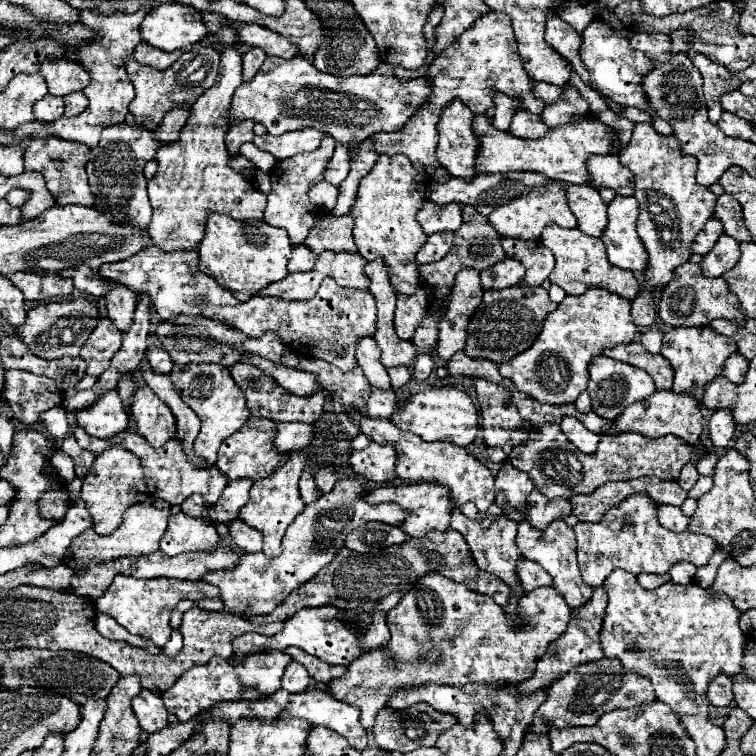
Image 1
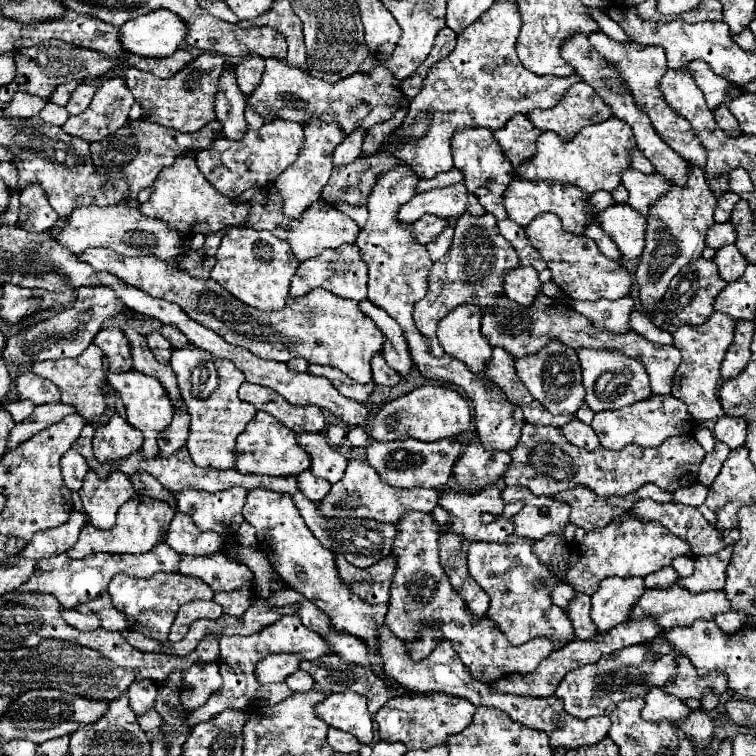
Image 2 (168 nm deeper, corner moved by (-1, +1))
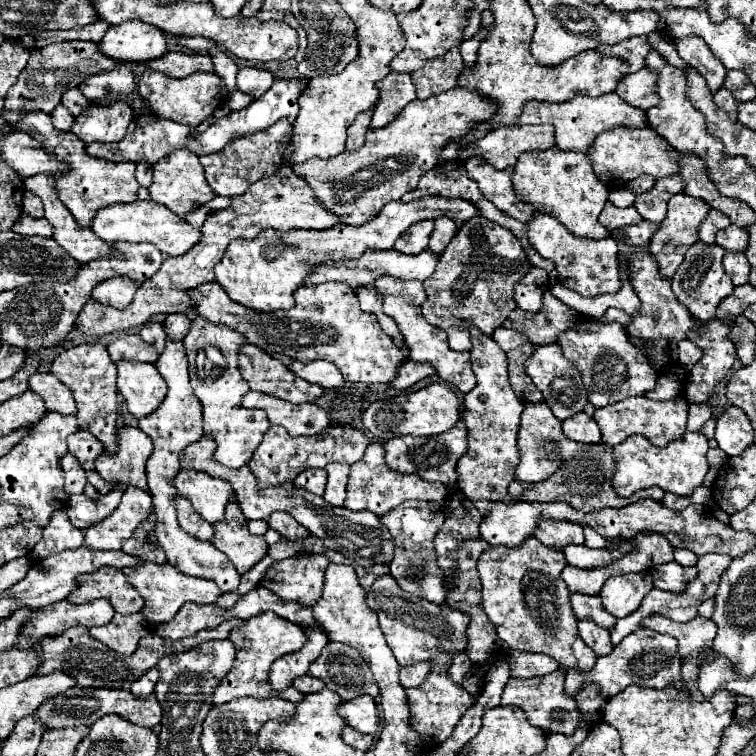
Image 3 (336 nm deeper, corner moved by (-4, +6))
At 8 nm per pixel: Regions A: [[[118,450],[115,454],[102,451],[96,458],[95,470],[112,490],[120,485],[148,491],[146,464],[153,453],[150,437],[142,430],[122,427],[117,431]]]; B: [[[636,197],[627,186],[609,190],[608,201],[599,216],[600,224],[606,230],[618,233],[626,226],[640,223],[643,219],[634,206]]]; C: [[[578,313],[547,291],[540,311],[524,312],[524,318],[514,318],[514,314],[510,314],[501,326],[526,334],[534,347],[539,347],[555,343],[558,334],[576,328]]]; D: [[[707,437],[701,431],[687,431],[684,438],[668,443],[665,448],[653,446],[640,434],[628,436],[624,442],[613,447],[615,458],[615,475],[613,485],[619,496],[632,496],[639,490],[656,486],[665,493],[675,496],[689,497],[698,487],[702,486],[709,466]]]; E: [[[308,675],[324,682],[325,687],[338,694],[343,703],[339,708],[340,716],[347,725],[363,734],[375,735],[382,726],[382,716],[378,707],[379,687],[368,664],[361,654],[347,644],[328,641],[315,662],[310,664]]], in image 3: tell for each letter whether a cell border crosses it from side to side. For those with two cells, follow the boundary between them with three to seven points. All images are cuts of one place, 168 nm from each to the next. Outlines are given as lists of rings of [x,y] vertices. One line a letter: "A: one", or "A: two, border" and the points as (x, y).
A: one
B: two, border (608, 201), (618, 207), (633, 206)
C: one
D: one
E: two, border (377, 699), (369, 694), (363, 694), (343, 701)

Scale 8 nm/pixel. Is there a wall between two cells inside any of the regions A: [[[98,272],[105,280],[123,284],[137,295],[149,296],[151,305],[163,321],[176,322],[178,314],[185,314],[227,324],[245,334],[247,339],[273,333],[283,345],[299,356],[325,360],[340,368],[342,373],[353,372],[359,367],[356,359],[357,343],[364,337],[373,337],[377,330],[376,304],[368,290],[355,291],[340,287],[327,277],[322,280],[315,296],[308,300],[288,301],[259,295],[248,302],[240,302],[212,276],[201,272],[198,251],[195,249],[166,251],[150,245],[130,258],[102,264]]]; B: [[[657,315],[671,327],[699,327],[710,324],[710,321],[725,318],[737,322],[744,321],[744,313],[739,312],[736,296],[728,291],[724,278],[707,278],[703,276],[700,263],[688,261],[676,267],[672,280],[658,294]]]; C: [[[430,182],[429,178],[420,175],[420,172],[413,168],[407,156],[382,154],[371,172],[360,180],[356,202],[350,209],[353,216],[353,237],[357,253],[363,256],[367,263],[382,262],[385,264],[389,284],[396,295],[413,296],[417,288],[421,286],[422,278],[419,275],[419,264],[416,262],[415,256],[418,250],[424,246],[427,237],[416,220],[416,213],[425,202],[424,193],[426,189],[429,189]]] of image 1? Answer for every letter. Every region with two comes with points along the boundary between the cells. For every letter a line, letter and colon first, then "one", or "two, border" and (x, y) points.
A: one
B: one
C: one

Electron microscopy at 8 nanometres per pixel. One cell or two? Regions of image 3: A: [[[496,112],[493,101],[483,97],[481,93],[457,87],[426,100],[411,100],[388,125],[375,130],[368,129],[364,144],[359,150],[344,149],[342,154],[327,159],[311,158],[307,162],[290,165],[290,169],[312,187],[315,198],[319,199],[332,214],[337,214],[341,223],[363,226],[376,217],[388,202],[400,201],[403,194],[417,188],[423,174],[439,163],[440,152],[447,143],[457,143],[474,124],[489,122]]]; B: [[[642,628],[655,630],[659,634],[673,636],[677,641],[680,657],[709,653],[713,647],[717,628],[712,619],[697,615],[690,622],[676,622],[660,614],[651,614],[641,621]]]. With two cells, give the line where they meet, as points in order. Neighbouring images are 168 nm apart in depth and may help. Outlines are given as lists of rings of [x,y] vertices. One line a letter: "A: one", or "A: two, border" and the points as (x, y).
A: one
B: one

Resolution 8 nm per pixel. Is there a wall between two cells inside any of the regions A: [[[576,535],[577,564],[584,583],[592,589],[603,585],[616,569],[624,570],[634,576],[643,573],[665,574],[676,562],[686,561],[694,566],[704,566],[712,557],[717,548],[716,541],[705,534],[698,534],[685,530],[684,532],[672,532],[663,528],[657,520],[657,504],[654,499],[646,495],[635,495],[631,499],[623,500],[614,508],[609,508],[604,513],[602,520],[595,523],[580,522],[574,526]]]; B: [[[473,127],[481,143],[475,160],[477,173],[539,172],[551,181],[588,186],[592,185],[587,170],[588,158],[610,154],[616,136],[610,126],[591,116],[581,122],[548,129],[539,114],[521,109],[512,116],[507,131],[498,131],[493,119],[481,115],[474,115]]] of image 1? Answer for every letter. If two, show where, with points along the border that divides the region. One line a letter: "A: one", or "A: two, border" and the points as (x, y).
A: one
B: two, border (548, 129), (543, 135), (534, 138), (516, 137), (506, 131)

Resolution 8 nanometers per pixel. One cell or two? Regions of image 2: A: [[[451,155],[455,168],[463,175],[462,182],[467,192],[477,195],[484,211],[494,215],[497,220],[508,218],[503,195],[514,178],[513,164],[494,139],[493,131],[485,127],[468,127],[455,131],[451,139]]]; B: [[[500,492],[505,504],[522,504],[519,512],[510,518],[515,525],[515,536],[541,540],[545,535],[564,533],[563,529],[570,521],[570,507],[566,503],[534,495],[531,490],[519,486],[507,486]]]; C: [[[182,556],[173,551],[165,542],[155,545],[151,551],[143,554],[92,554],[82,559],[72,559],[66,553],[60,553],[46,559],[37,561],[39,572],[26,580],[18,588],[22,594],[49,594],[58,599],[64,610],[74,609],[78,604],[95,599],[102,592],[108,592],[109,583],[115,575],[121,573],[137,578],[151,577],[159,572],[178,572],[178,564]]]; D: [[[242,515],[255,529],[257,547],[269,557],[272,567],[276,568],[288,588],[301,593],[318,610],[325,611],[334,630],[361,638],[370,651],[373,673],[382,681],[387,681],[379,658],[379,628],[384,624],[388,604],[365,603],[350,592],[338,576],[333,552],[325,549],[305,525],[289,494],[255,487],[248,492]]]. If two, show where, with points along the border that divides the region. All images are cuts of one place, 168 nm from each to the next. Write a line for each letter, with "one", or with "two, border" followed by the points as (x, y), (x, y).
A: one
B: one
C: one
D: one

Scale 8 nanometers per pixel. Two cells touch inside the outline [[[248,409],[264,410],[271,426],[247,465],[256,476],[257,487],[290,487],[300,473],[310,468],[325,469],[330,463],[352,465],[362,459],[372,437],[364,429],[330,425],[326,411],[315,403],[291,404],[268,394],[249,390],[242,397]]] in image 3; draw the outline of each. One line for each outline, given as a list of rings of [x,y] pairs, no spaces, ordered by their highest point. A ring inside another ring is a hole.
[[[249,390],[242,397],[248,409],[264,410],[271,425],[283,426],[289,436],[313,436],[330,425],[326,411],[315,403],[291,404],[268,394]]]
[[[271,425],[260,446],[247,465],[256,476],[257,487],[265,489],[280,485],[290,487],[300,473],[310,468],[325,469],[330,463],[352,465],[362,459],[372,437],[364,429],[351,426],[329,425],[313,436],[289,436],[283,426]]]

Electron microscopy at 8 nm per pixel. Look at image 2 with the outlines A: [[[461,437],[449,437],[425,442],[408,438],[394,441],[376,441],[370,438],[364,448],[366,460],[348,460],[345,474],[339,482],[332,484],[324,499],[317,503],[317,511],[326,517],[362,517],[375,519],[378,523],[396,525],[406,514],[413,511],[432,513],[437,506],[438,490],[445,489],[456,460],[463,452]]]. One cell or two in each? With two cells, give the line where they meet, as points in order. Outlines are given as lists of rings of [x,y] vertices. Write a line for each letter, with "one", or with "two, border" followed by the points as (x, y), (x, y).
A: two, border (366, 460), (378, 476), (391, 486), (399, 488), (429, 487), (437, 490)

